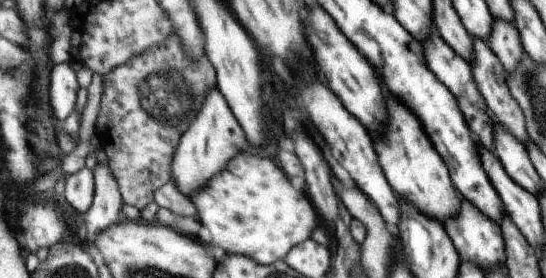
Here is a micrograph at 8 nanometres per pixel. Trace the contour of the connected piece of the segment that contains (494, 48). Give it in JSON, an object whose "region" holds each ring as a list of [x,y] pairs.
{"region":[[[493,18],[486,43],[509,75],[524,53],[516,27],[504,19]]]}

